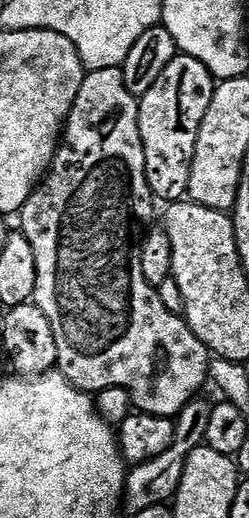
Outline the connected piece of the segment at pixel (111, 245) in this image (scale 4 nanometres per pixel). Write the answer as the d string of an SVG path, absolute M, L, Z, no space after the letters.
M121 68L86 73L80 86L80 94L76 94L76 102L66 120L58 153L54 155L50 171L46 173L42 183L34 189L22 208L20 230L32 242L32 254L36 254L36 290L33 303L37 304L40 310L44 310L54 331L58 351L57 371L82 392L97 394L103 392L105 388L124 388L130 392L133 407L138 412L147 412L149 416L174 418L188 406L190 400L202 392L201 388L208 384L212 353L204 346L204 342L200 342L200 338L196 338L194 331L186 325L185 319L179 313L168 310L168 306L164 306L157 287L150 284L148 278L144 278L144 270L140 266L140 231L138 232L137 212L138 207L146 199L151 199L152 193L146 181L146 159L138 125L138 101L139 97L132 95L126 88Z

